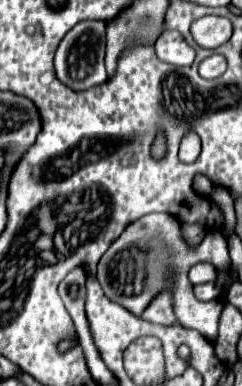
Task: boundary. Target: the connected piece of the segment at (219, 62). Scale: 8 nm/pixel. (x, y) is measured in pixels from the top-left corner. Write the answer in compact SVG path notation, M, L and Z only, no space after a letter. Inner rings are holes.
M212 54L200 64L200 76L206 80L218 78L220 74L224 74L224 70L226 70L226 58L220 54Z

